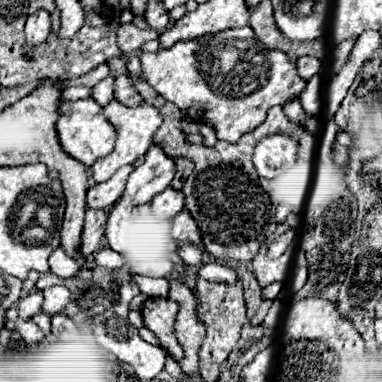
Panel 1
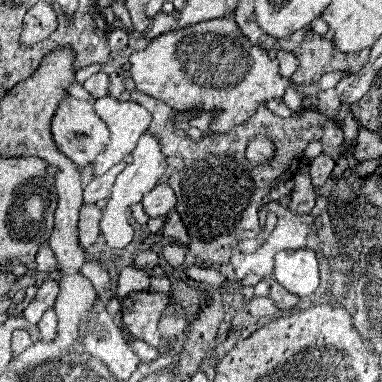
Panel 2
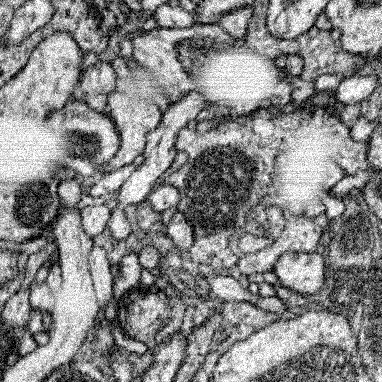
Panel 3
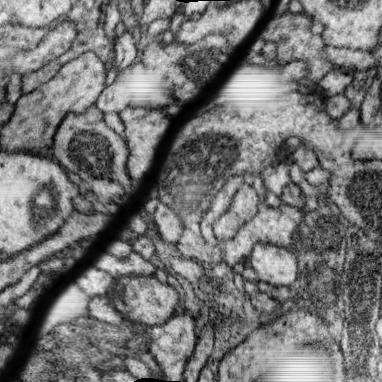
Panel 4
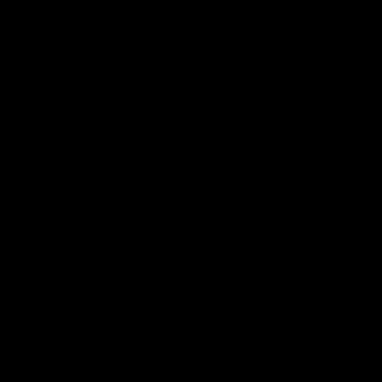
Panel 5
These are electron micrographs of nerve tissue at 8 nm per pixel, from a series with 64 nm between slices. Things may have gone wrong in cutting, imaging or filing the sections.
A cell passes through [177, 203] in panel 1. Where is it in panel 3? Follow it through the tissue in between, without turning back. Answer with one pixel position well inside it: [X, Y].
[164, 196]

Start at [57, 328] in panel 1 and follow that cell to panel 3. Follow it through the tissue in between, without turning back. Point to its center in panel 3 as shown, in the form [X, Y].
[41, 297]

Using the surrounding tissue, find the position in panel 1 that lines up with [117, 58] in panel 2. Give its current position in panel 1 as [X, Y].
[130, 54]

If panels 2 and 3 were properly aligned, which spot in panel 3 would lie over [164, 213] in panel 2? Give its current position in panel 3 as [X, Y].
[163, 212]

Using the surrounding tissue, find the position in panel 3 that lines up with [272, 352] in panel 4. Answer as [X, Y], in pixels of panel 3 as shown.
[279, 352]

